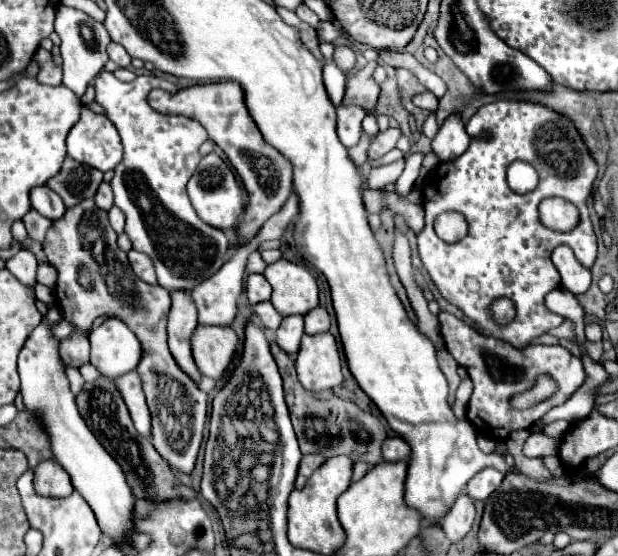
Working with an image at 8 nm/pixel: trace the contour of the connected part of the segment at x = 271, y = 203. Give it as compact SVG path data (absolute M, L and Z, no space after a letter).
M229 80L229 82L195 84L175 94L154 89L149 93L147 101L149 106L153 106L163 114L181 114L201 122L209 138L225 152L227 160L237 170L249 198L235 230L237 232L235 246L241 246L247 240L255 238L259 228L267 222L267 218L279 212L289 194L293 192L293 168L291 162L277 148L271 148L271 144L263 140L259 128L255 128L255 120L251 120L251 114L243 104L243 88L239 88L237 82Z

